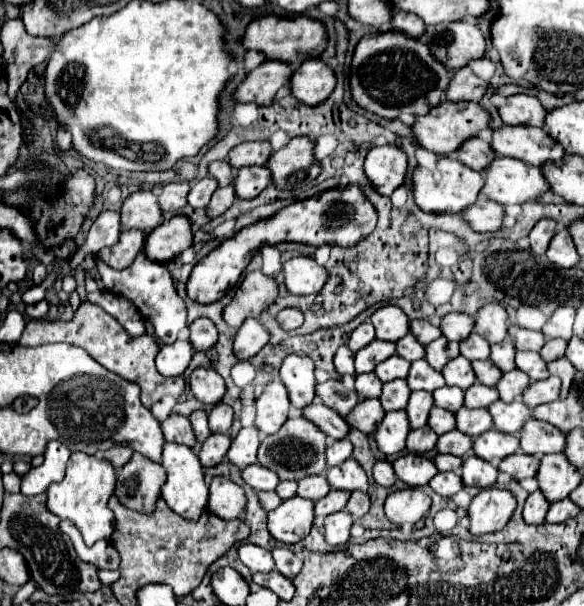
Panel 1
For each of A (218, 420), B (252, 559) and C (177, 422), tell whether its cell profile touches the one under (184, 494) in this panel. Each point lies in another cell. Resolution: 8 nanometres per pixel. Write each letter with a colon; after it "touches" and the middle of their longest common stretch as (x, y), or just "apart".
A: apart
B: apart
C: touches (180, 443)

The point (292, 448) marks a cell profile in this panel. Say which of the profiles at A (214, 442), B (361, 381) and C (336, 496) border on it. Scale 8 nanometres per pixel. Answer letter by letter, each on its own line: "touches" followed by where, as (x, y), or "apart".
A: apart
B: apart
C: apart

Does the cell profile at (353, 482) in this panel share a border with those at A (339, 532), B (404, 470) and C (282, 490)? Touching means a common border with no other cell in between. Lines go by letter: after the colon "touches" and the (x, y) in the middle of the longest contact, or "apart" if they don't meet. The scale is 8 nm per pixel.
A: apart
B: apart
C: apart

